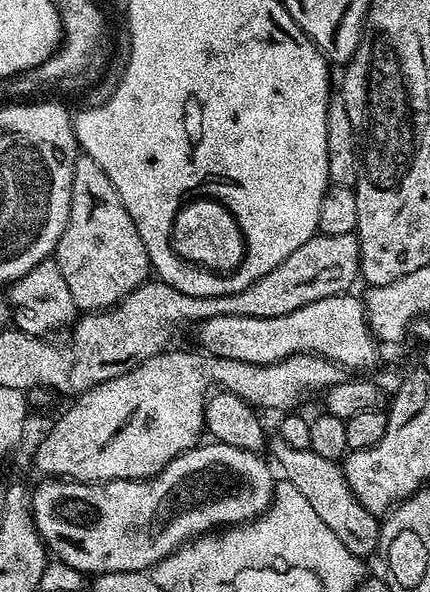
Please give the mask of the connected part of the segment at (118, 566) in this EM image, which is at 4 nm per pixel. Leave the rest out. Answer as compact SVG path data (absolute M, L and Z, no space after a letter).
M202 443L167 463L161 473L148 481L90 483L45 479L31 497L33 521L48 552L52 556L54 553L60 564L78 569L83 575L149 571L186 541L210 532L214 527L243 525L266 513L273 503L275 480L270 462L265 462L263 458L251 451L239 451L239 447Z

